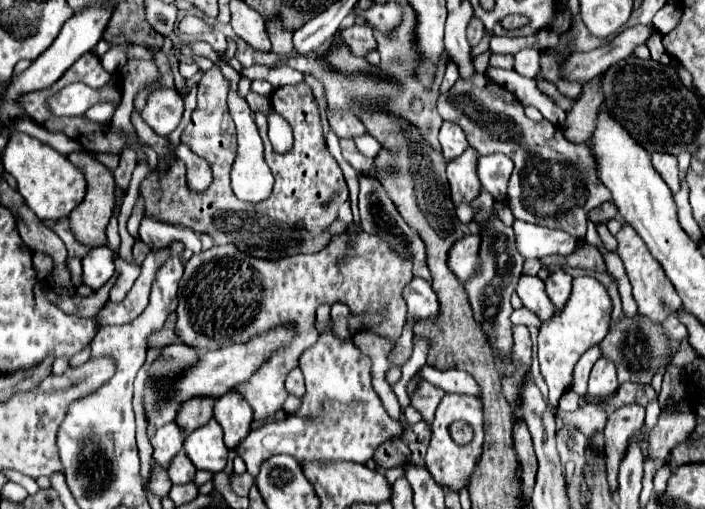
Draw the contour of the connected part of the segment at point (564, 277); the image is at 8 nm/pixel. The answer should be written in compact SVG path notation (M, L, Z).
M558 270L558 272L552 272L548 278L546 278L546 294L548 298L552 300L552 304L556 308L562 308L562 304L568 300L570 296L570 288L572 288L572 276Z

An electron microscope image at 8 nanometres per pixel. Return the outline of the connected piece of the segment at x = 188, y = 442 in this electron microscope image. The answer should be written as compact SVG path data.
M214 418L186 436L184 450L198 470L220 472L226 466L228 448L224 448L222 428Z

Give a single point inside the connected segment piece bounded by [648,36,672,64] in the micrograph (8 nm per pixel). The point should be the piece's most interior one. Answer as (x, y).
(657, 50)

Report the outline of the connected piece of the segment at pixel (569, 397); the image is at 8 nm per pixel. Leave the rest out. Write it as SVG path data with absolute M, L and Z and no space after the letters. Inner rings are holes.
M566 392L566 394L560 398L560 402L558 402L558 410L562 410L562 412L572 412L572 410L578 408L578 400L580 400L578 394Z

